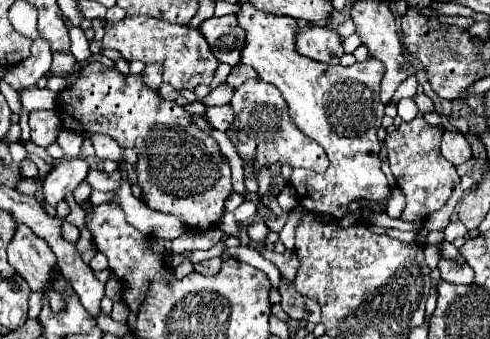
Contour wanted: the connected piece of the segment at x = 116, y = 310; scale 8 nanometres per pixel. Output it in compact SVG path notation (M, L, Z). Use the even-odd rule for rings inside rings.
M117 299L113 302L110 317L118 322L127 322L129 312L127 304L123 300Z

